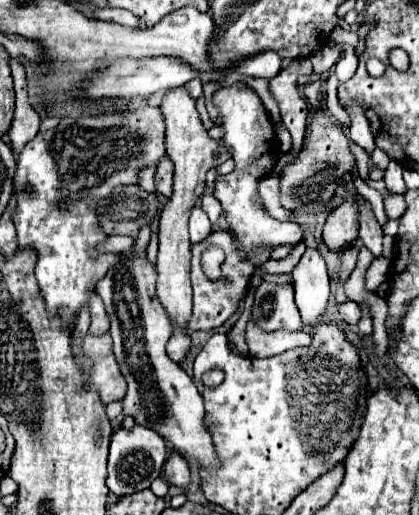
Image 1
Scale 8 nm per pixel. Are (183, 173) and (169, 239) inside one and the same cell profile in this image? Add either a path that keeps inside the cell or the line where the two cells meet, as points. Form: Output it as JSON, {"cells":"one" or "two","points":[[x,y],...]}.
{"cells":"one","points":[[175,206]]}

